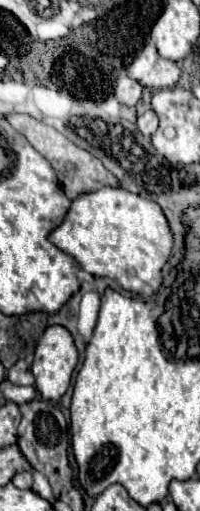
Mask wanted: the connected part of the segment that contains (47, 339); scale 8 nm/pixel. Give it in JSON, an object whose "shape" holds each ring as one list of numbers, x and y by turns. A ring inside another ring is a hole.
{"shape":[[49,326,37,344,33,358,35,390,47,402,59,402,71,384,77,366,77,348,63,326]]}

